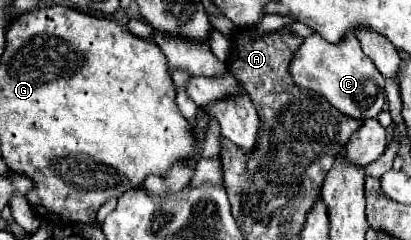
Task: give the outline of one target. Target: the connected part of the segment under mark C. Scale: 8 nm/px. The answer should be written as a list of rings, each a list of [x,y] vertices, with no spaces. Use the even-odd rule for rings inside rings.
[[[318,33],[306,37],[292,57],[290,75],[296,85],[318,91],[348,117],[376,117],[384,105],[384,77],[380,77],[380,71],[372,65],[372,59],[362,53],[354,33],[348,33],[340,43],[342,45],[332,45],[324,41]]]

